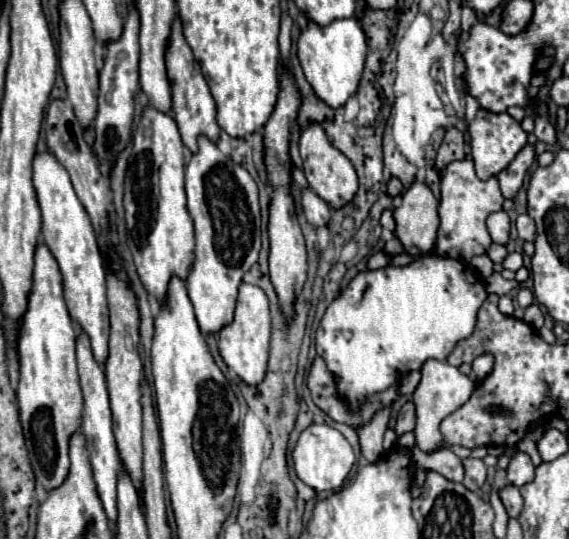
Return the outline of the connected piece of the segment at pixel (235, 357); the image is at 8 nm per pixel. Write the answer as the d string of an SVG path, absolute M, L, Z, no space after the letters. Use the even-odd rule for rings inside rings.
M241 284L239 286L239 298L235 308L233 322L225 324L217 332L219 340L219 352L229 366L243 382L247 384L259 384L265 378L267 370L267 356L269 356L269 340L271 340L271 314L269 314L269 300L267 294L253 284Z

